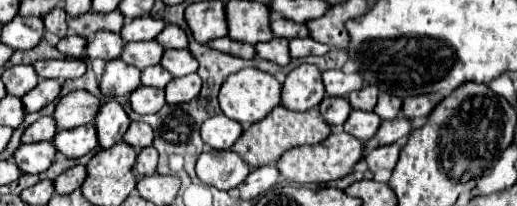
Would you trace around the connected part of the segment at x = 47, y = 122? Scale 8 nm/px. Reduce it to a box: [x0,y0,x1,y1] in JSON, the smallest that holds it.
[23,117,57,143]

